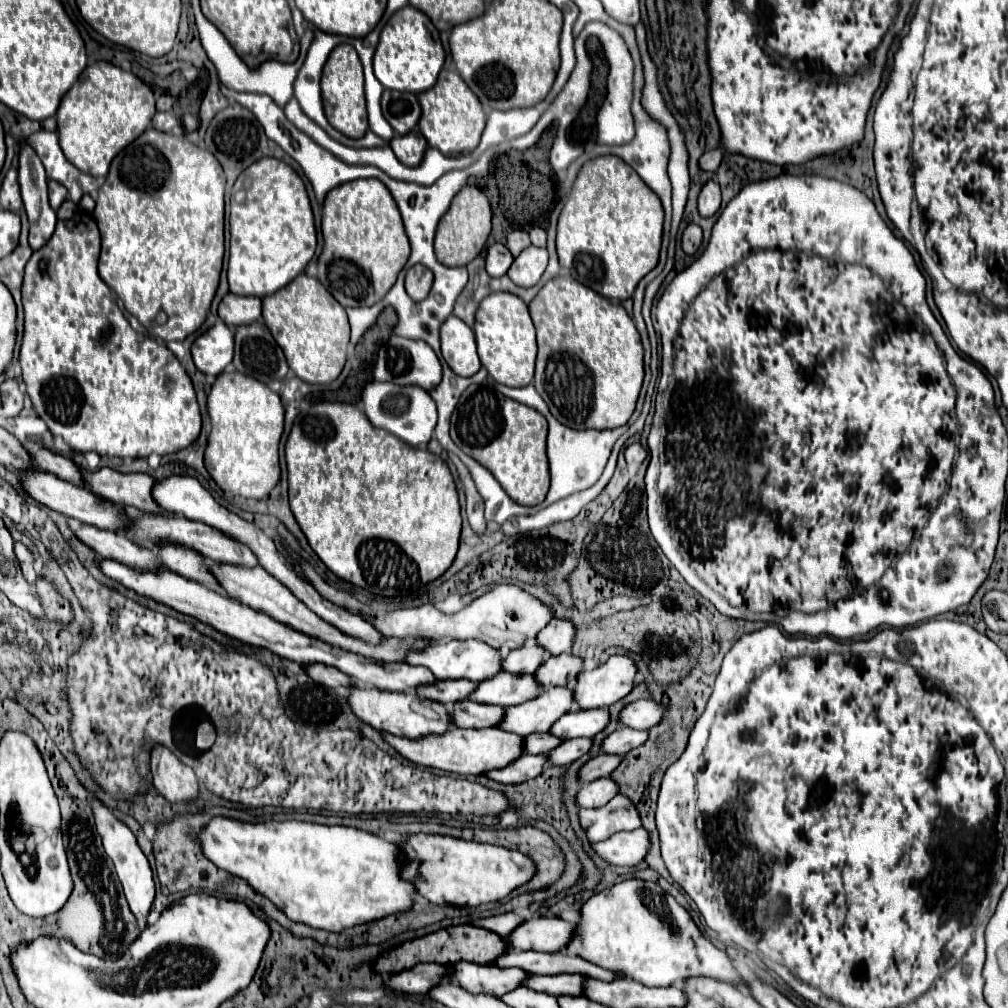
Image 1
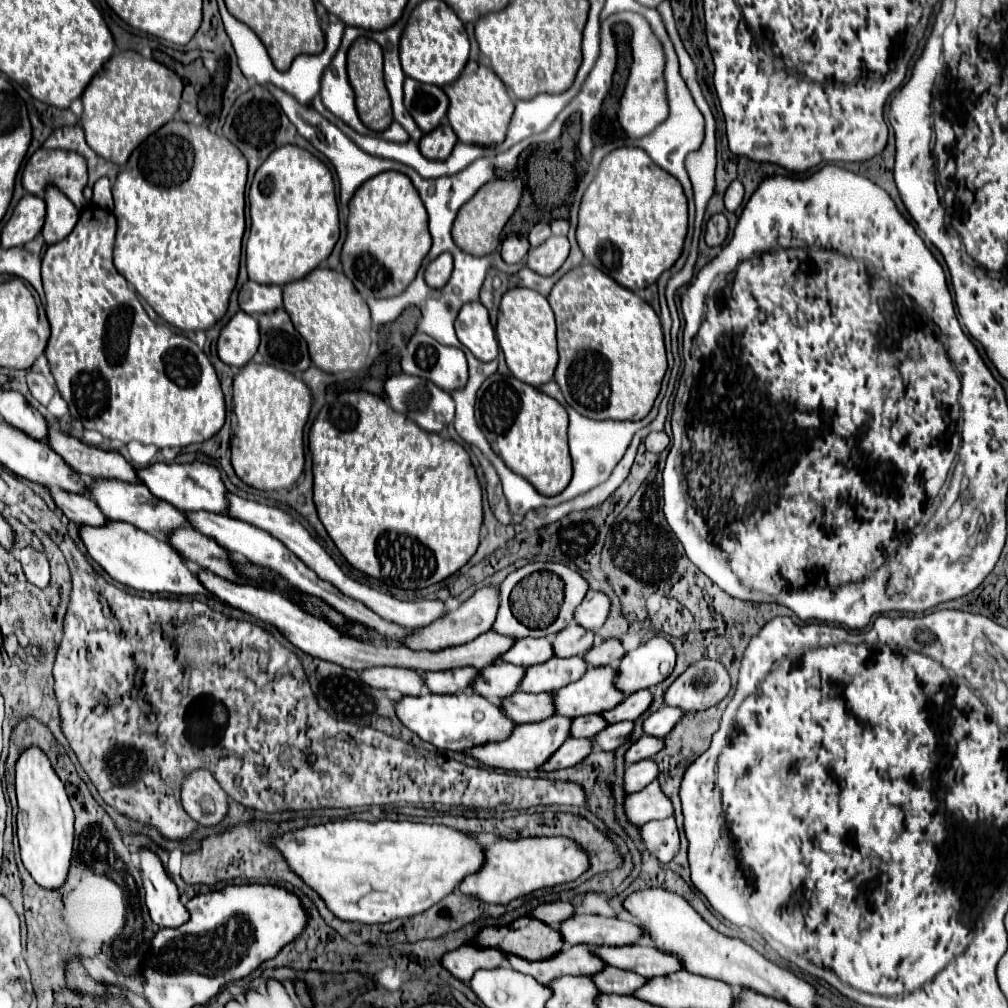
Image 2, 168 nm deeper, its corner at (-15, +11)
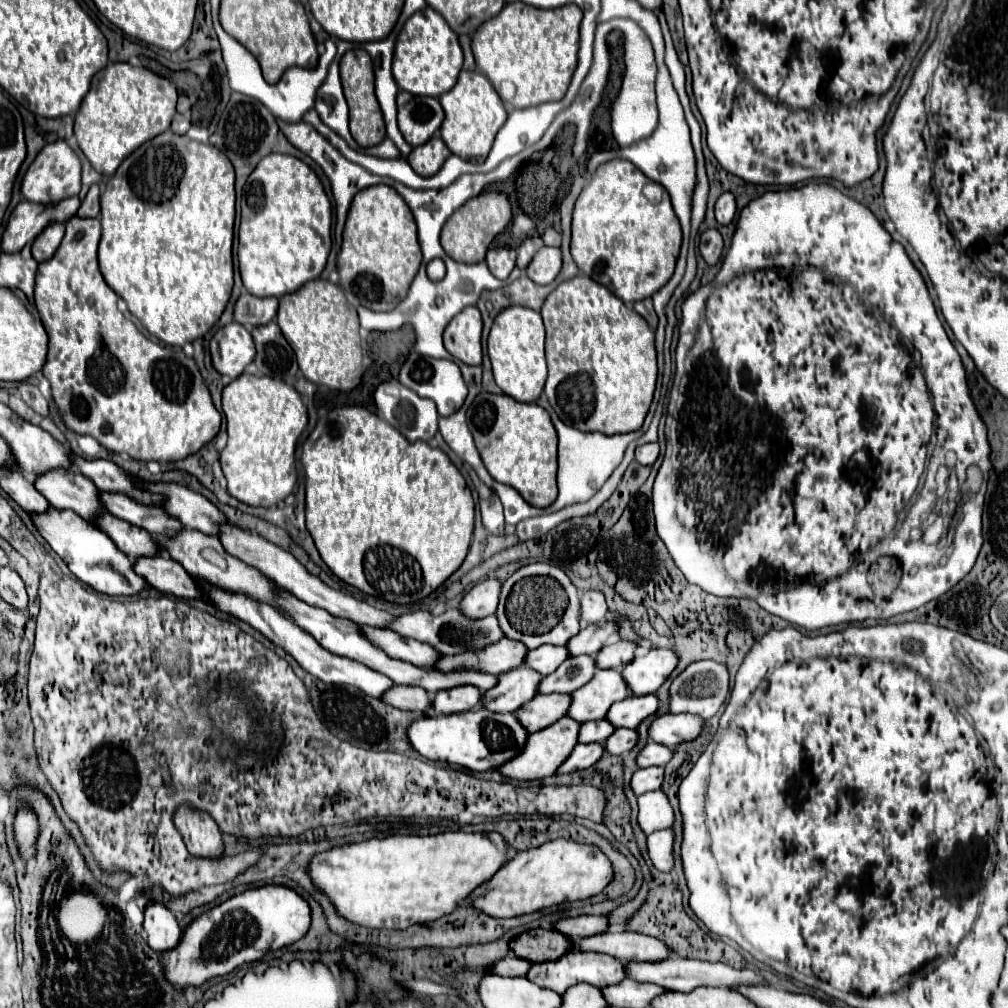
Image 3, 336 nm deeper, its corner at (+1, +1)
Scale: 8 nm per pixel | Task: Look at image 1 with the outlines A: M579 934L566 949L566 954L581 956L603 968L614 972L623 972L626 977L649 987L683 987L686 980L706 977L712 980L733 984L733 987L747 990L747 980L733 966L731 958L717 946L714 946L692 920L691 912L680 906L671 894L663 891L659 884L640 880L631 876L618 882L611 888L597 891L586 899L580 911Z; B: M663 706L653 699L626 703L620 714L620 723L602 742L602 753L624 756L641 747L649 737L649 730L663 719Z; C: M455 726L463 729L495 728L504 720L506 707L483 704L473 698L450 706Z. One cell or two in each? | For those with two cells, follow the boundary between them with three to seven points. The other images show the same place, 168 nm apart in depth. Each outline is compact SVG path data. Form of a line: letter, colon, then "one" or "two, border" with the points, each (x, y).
A: one
B: two, border (618, 727), (627, 726), (648, 730)
C: one

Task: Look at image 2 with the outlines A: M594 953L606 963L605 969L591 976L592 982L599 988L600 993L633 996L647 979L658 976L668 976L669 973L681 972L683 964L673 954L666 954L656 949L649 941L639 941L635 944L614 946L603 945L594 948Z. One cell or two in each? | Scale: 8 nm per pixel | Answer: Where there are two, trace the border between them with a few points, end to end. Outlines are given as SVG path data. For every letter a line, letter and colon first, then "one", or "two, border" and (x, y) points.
A: two, border (606, 965), (610, 964), (618, 968), (624, 968), (647, 978)

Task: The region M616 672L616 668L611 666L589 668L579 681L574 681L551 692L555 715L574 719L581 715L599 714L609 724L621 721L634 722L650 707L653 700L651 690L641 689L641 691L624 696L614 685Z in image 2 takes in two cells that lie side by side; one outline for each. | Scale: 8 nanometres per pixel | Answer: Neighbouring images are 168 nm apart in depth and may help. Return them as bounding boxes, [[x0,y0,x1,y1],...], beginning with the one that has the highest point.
[[551,666,624,719],[599,689,653,724]]

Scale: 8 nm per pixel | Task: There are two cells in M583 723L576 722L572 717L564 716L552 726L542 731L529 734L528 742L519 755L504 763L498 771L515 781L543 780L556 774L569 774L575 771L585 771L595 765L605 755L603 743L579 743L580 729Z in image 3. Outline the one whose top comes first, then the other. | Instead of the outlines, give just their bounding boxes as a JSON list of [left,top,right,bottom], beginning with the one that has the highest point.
[[498,716,583,781],[557,743,605,774]]

